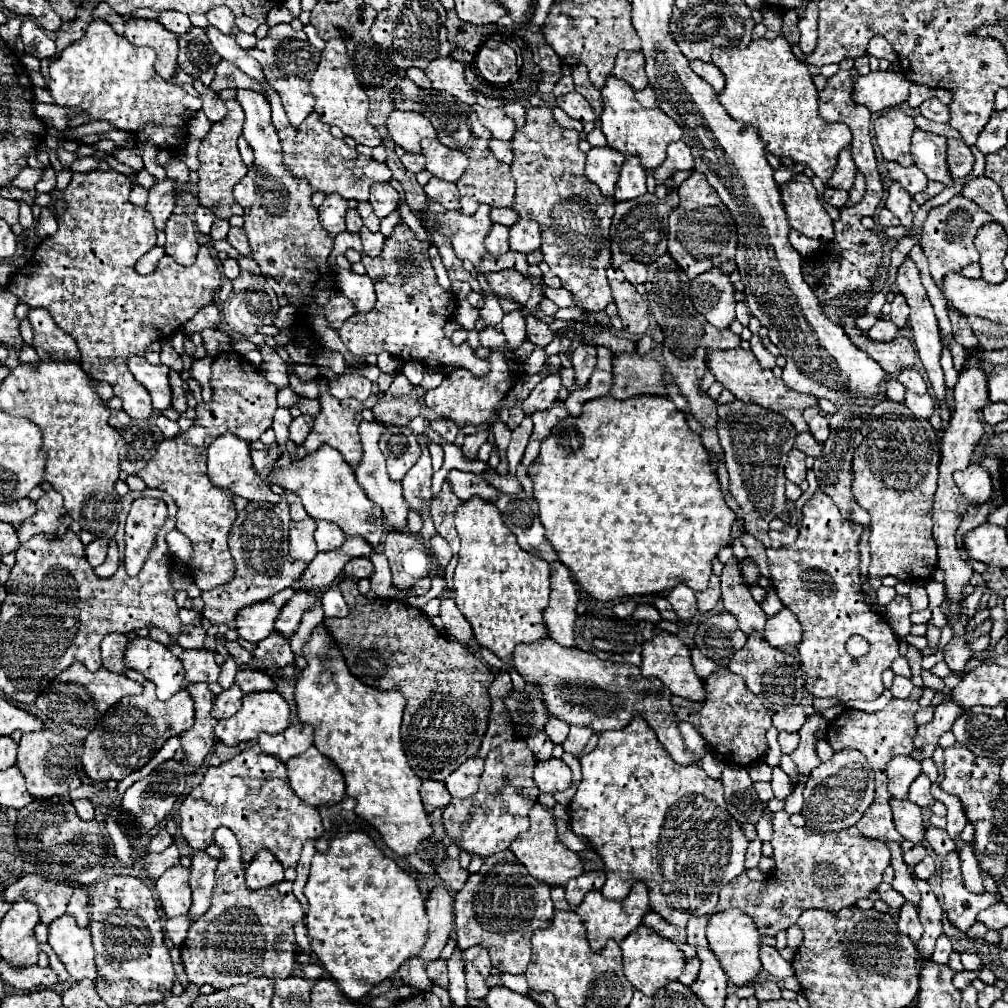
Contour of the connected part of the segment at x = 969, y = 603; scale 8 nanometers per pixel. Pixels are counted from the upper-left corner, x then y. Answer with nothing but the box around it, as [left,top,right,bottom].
[961,582,986,620]

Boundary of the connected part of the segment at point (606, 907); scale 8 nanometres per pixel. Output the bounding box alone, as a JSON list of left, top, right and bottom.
[575,880,651,950]

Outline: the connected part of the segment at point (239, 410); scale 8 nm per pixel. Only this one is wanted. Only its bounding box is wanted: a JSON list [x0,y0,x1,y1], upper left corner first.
[137,354,277,590]

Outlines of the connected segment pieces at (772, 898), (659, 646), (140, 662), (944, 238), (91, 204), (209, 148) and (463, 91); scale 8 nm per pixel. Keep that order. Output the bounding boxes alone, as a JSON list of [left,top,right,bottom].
[[717,812,889,936],[641,630,705,702],[125,638,183,700],[919,194,991,286],[9,170,221,420],[197,98,247,220],[425,56,477,104]]

